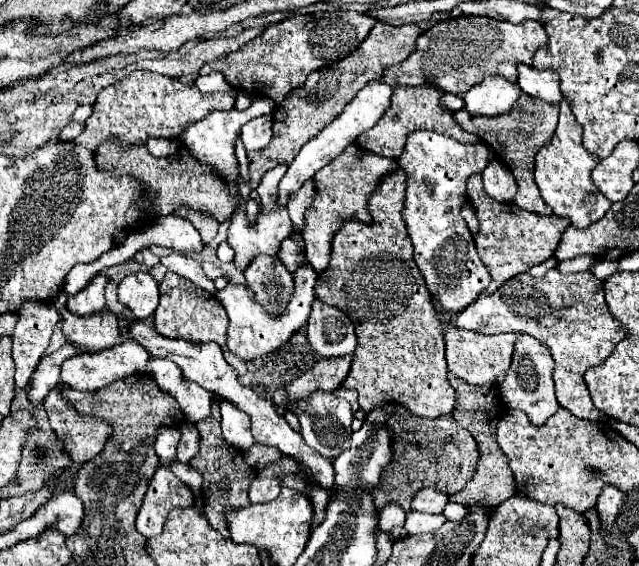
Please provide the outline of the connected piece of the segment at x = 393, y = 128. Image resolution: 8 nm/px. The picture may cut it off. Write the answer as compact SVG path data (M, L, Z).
M429 84L397 88L397 92L393 94L395 106L391 106L373 128L363 132L357 138L357 142L361 146L365 146L365 150L369 150L369 152L375 152L375 154L387 156L387 158L395 158L395 160L401 156L407 136L415 130L431 130L431 132L437 132L437 134L443 134L443 136L451 136L461 144L479 144L481 140L475 134L459 128L459 124L453 120L451 110L439 106L439 96L441 96L441 90L437 90Z

